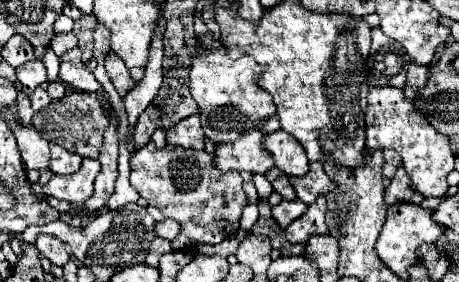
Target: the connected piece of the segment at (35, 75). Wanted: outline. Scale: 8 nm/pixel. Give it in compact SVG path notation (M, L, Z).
M30 60L16 68L16 76L22 84L22 92L30 96L38 86L46 82L46 68L40 60Z

